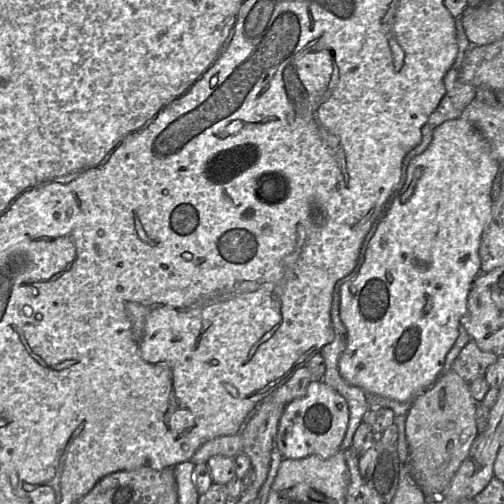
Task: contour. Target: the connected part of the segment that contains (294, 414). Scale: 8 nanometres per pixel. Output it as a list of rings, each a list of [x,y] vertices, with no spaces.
[[[312,380],[305,395],[284,408],[276,435],[278,449],[287,459],[302,459],[310,455],[330,458],[340,450],[348,422],[349,408],[346,400],[324,381]]]

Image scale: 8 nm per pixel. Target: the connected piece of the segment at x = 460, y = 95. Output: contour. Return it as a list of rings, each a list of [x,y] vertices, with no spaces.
[[[455,21],[458,54],[444,77],[445,94],[421,129],[422,139],[412,149],[412,156],[422,153],[430,145],[435,128],[447,120],[459,118],[463,110],[475,99],[477,88],[460,81],[463,60],[472,43],[467,38],[461,23]]]

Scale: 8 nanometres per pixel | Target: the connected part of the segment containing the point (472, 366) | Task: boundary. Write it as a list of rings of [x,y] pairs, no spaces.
[[[470,340],[455,359],[452,370],[465,382],[470,383],[479,377],[485,377],[489,366],[497,361],[498,355],[482,351]]]

